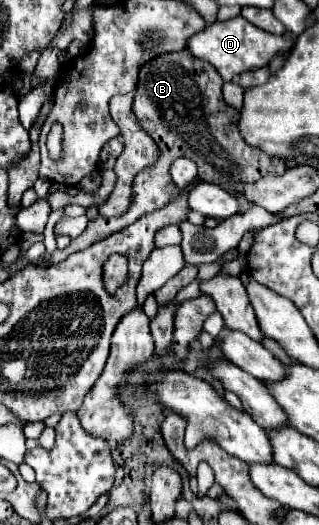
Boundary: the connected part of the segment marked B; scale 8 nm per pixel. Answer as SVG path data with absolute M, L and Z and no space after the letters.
M187 48L185 52L181 50L173 54L161 54L141 66L137 96L133 100L133 114L137 116L139 126L157 142L159 158L157 162L153 162L153 166L147 166L133 180L131 204L125 214L107 220L91 220L87 228L69 244L67 250L55 250L55 254L51 256L51 264L65 260L69 254L83 250L97 240L105 240L117 230L133 224L143 214L151 214L173 202L173 198L177 198L177 186L169 176L169 166L175 158L191 158L199 168L199 180L213 182L223 190L229 190L229 194L233 194L239 202L239 214L247 212L253 202L249 202L245 194L237 190L237 184L253 184L265 174L281 174L281 170L287 170L287 164L283 160L269 158L265 152L247 146L241 140L239 130L233 124L237 112L235 108L225 104L221 84L223 78L217 74L217 70L209 62L195 60Z

